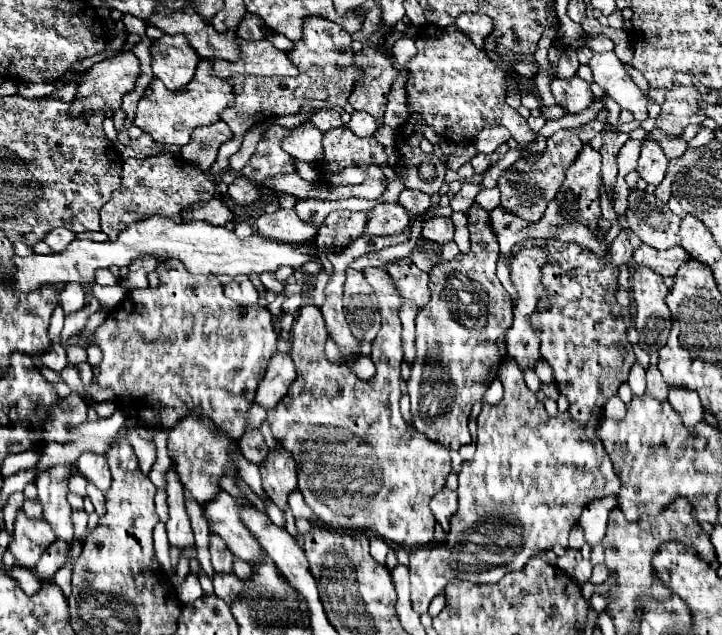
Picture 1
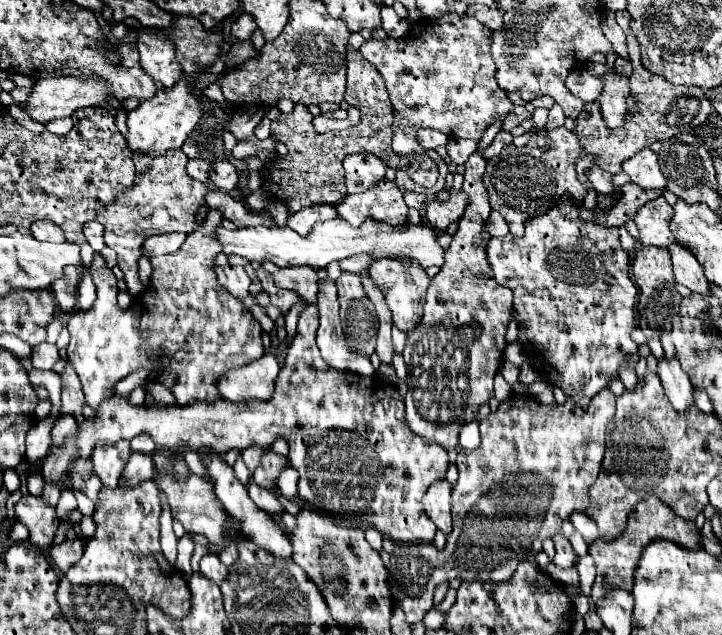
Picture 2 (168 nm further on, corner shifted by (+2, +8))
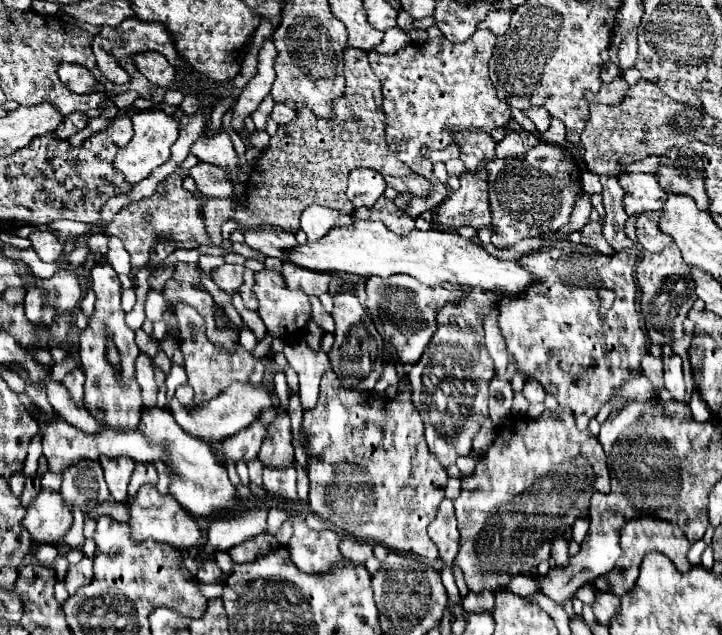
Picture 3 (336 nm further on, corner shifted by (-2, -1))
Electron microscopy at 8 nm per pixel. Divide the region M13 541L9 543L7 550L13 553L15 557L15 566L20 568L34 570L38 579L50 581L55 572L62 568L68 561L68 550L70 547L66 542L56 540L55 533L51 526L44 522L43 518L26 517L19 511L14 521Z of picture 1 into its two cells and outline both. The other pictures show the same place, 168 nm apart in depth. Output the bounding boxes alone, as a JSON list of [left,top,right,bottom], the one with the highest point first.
[[7,511,56,570],[34,540,69,581]]

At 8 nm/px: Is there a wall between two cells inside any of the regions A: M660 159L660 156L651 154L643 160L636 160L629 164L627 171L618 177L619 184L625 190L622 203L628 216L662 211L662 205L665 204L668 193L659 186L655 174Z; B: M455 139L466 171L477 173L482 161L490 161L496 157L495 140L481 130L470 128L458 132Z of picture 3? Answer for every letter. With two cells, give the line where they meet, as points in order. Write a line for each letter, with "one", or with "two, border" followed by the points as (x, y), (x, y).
A: two, border (625, 171), (640, 171), (654, 173)
B: one

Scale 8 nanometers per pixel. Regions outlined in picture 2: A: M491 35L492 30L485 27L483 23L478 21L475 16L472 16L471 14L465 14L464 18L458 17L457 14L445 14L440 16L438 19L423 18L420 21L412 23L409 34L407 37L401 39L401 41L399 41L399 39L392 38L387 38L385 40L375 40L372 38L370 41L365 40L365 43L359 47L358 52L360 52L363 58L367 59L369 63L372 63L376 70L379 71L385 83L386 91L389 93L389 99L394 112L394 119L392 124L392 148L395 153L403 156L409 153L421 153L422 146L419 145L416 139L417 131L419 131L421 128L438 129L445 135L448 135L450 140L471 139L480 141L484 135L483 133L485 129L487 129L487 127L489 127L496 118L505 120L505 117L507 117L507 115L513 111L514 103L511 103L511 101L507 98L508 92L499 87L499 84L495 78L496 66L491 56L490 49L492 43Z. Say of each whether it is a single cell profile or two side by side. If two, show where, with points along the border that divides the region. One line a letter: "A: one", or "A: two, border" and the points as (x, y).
A: one

